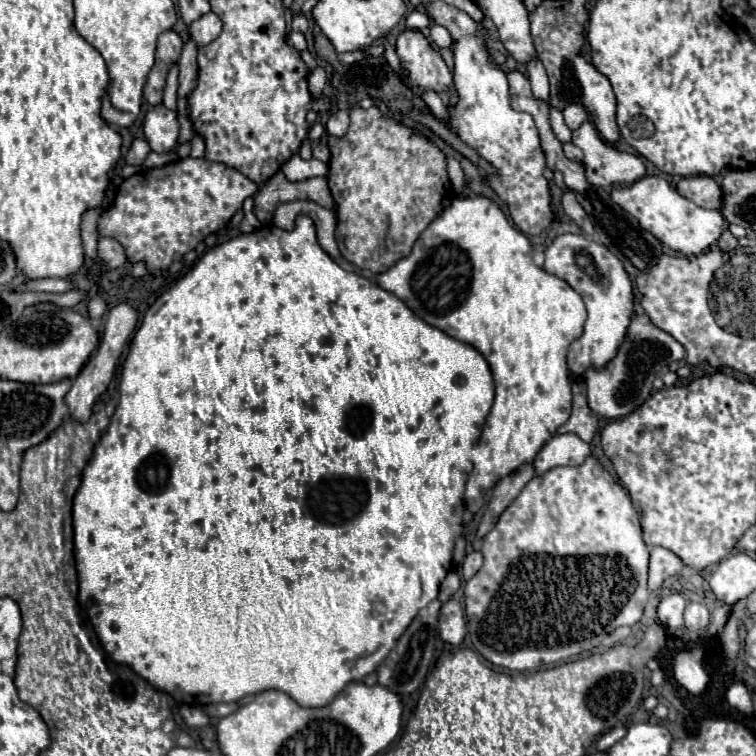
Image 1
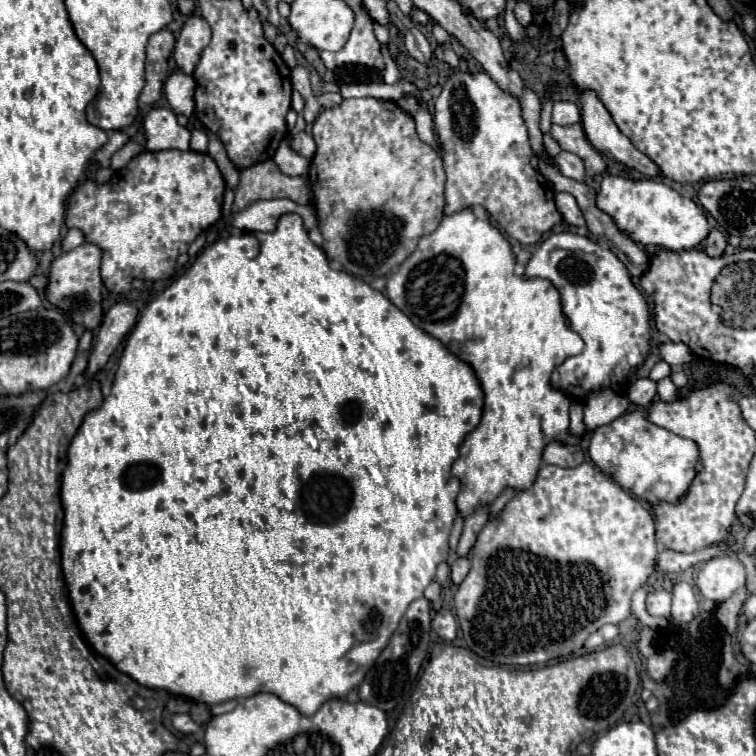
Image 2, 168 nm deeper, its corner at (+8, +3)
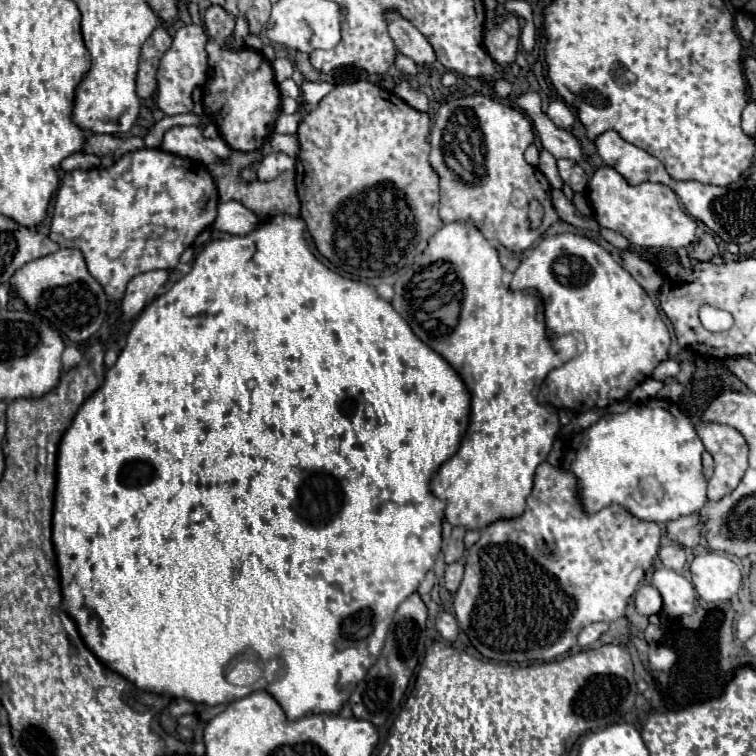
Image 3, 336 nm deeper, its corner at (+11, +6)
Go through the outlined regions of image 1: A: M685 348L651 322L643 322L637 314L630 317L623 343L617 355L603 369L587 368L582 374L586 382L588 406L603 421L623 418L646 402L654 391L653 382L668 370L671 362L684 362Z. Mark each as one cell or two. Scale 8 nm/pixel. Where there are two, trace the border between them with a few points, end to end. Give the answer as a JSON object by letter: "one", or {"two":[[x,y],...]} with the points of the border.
{"A":"one"}

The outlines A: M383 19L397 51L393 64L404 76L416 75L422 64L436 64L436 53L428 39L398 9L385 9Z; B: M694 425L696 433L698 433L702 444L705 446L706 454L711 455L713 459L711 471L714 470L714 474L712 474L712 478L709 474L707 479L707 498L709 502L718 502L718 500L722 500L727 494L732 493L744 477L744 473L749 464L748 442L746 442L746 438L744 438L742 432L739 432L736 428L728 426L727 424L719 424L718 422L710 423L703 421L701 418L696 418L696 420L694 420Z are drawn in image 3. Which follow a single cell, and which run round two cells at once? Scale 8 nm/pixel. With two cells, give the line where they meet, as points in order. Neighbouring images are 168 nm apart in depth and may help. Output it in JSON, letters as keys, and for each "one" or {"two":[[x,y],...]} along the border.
{"A":{"two":[[397,53],[407,55],[419,66]]},"B":"one"}

